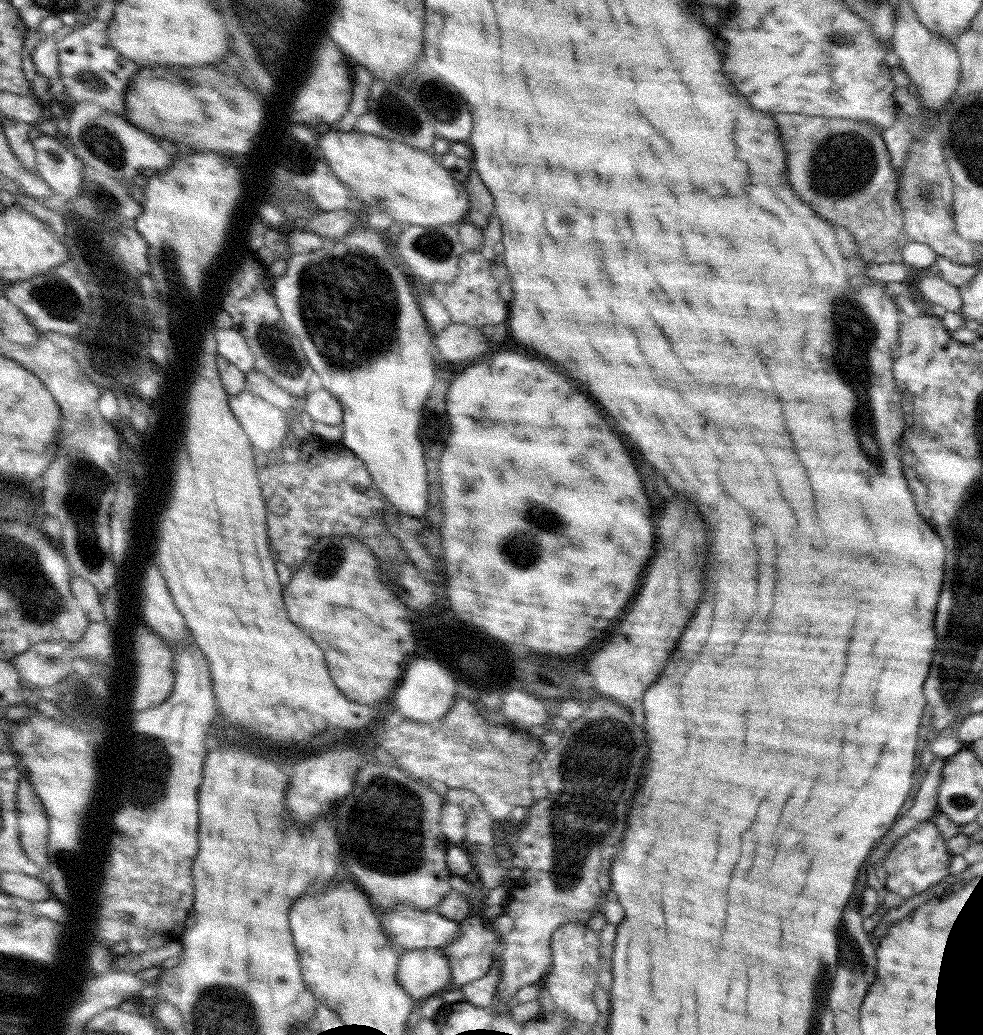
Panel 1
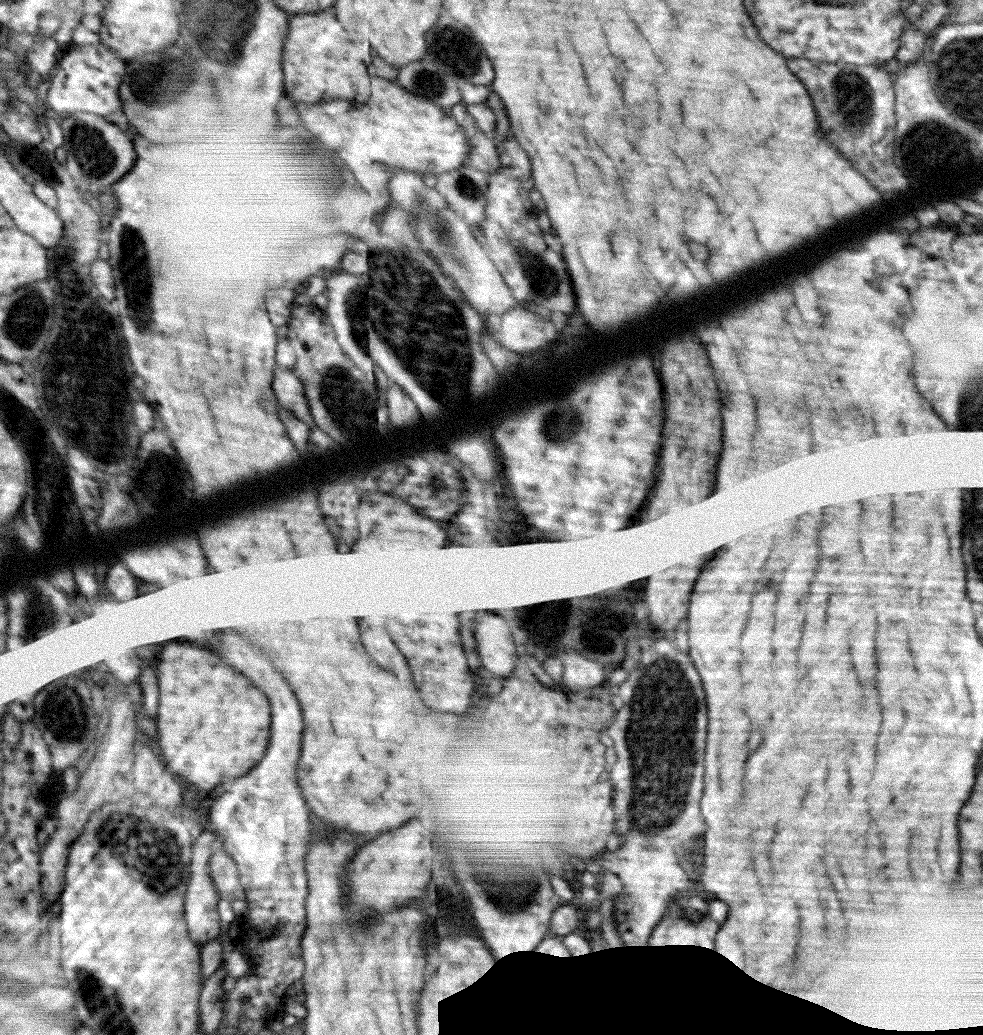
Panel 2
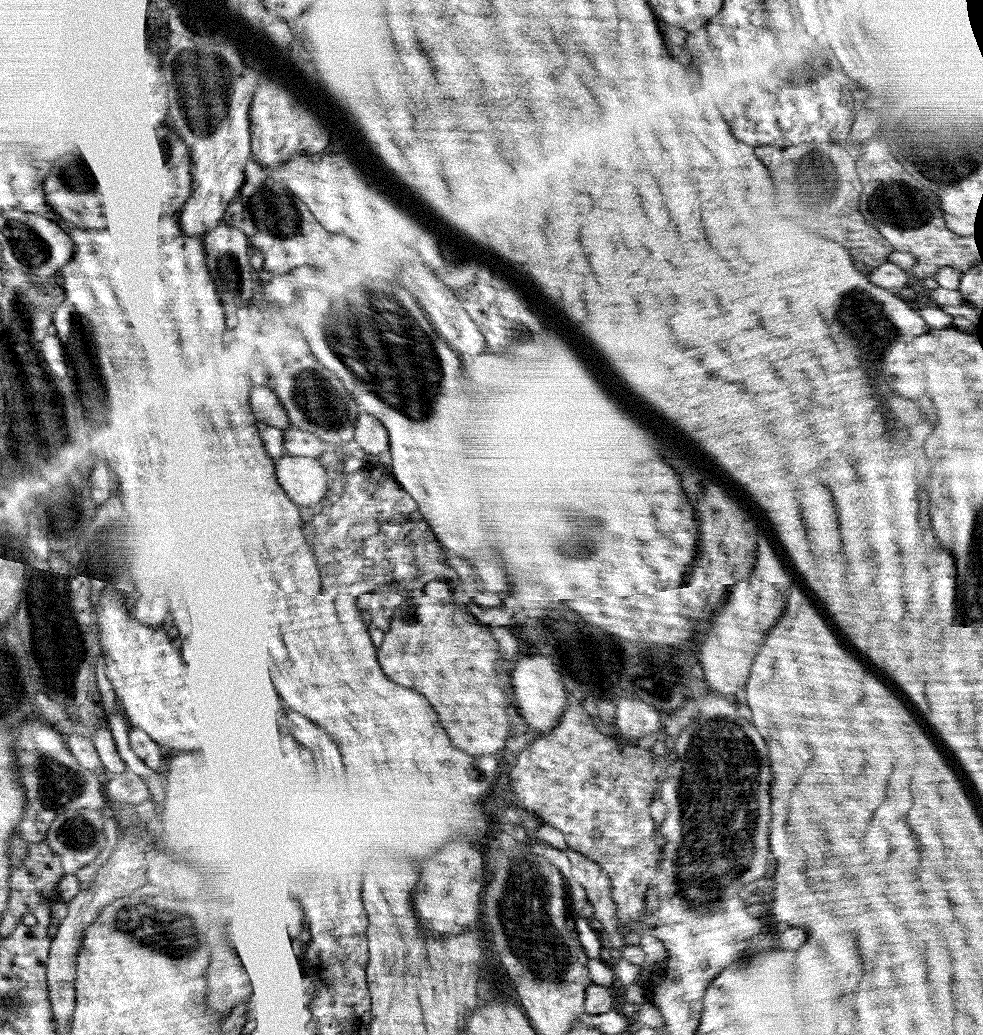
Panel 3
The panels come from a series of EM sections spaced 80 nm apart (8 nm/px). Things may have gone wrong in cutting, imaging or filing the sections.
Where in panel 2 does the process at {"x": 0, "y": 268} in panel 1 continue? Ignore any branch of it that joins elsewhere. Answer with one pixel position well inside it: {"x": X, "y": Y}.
{"x": 12, "y": 258}

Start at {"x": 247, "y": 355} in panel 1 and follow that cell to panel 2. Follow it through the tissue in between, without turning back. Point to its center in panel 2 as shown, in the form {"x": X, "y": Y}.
{"x": 293, "y": 394}

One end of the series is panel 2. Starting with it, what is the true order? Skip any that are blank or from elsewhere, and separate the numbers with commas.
2, 3, 1

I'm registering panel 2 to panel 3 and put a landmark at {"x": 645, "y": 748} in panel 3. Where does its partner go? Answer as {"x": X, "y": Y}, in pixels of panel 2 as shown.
{"x": 593, "y": 702}

